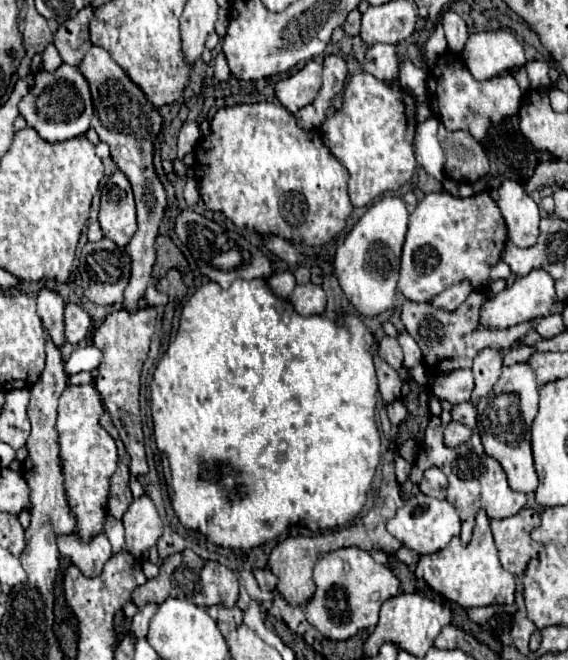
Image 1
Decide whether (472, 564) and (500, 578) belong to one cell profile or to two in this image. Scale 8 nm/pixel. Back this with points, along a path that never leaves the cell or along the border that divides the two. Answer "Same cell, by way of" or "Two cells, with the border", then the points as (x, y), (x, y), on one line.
Same cell, by way of (468, 574), (495, 581)

